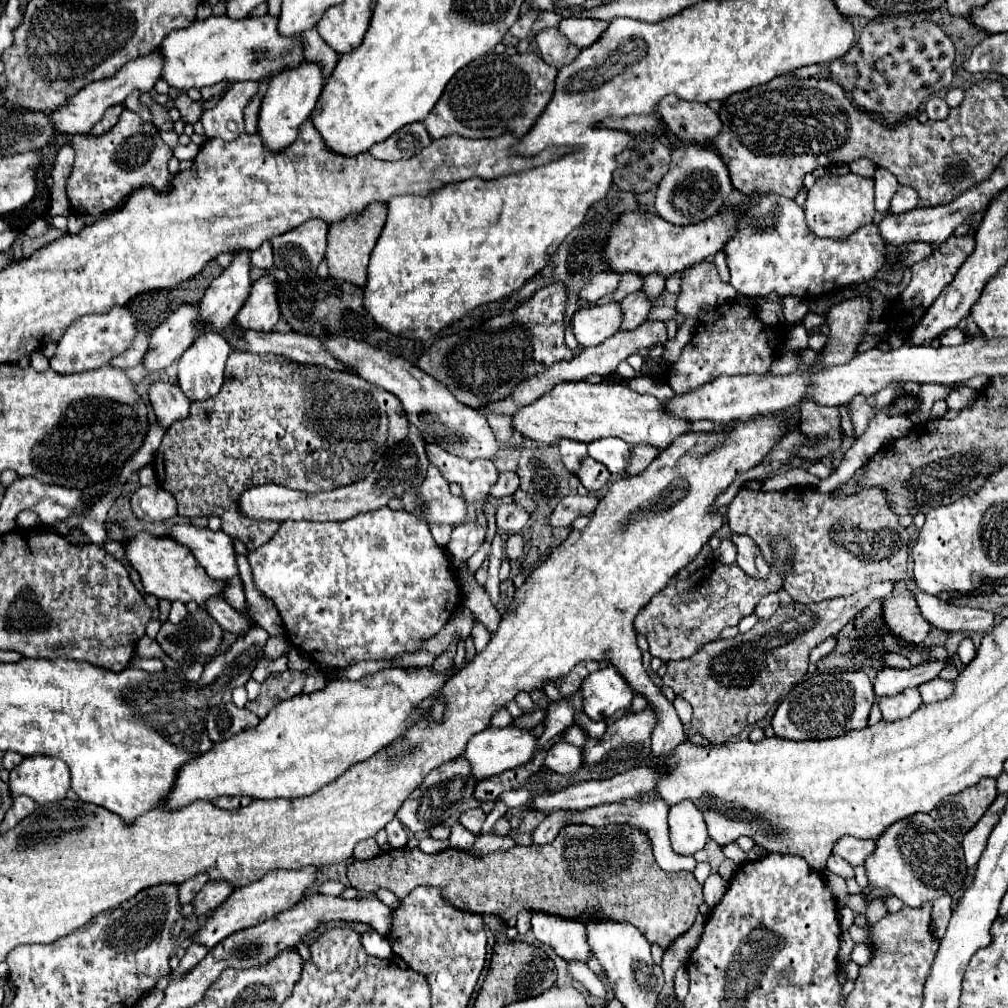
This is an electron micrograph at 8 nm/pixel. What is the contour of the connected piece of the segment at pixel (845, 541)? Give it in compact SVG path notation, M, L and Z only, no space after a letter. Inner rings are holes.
M743 487L727 509L727 523L729 523L731 533L749 535L771 567L775 565L773 545L779 539L789 543L791 567L783 575L783 589L787 591L787 595L793 601L809 605L809 603L833 599L839 595L851 595L875 581L893 581L906 585L907 589L913 593L922 616L937 629L943 629L947 633L953 633L953 631L985 631L985 633L989 633L997 623L997 619L991 611L947 605L947 603L939 601L937 596L923 593L917 587L914 579L908 577L906 570L907 557L909 557L909 531L899 523L899 517L889 507L887 493L881 487L861 487L851 495L817 493L815 487L791 487L787 491L767 491L767 493Z

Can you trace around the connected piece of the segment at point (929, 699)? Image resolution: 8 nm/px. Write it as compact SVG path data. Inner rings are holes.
M933 679L933 681L919 687L923 705L947 699L951 695L951 691L953 691L953 681L943 681L943 679Z

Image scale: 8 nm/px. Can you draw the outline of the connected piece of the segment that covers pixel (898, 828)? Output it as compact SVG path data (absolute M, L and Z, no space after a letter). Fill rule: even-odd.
M917 813L893 823L889 829L885 829L885 833L881 833L881 837L875 839L875 845L877 851L873 851L865 861L871 889L889 889L909 907L921 907L925 901L963 891L967 867L961 843L939 829L929 815Z

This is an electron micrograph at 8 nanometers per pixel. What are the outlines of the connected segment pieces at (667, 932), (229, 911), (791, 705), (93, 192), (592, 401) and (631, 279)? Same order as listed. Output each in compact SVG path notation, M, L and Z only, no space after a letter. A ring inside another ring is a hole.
M611 823L605 827L589 827L589 825L569 825L555 837L553 843L547 845L517 845L511 851L493 851L483 857L475 857L469 851L461 849L445 849L441 853L429 855L421 849L393 849L389 853L381 853L371 861L355 861L353 875L357 871L355 881L361 891L375 893L377 889L387 889L395 893L399 899L409 895L417 885L437 887L449 905L457 909L465 909L469 913L479 915L499 915L507 925L515 925L517 913L521 909L547 911L551 915L579 919L583 913L595 913L599 917L627 921L635 925L649 943L657 943L661 949L667 949L679 935L683 935L695 921L699 905L703 903L701 885L689 871L667 873L663 871L655 857L653 845L645 831L633 825Z
M305 867L305 869L299 869L299 871L269 871L265 873L265 877L261 877L259 881L255 883L249 883L241 889L235 889L225 903L221 903L211 919L205 923L205 927L193 937L195 943L203 943L207 945L209 949L215 947L219 941L223 941L225 937L241 931L241 929L249 929L269 917L275 917L277 913L285 911L285 909L291 909L293 905L297 905L307 889L315 883L317 879L317 873L319 873L319 867Z
M863 671L845 673L815 673L803 683L795 685L791 693L777 707L771 727L777 737L803 741L803 739L829 739L843 735L851 729L867 727L875 693L869 677Z
M125 109L109 133L103 133L101 137L75 135L71 143L75 149L75 163L67 181L67 197L73 211L79 215L99 217L115 211L141 187L153 187L159 193L169 191L171 173L167 163L173 157L173 151L161 139L155 125L143 121L133 111Z
M563 381L561 385L555 385L549 393L541 395L535 403L521 407L511 417L511 421L513 421L513 431L517 431L523 437L529 437L533 441L541 441L541 443L557 443L561 439L589 443L589 441L599 441L605 437L619 437L629 445L647 443L657 449L665 449L673 439L677 439L679 435L689 431L689 425L685 421L679 421L679 419L673 419L673 417L661 413L659 399L655 399L651 395L635 393L625 383L605 383L605 381L597 383L597 385L591 385L587 381Z
M623 273L623 275L621 275L621 283L619 283L617 291L615 291L613 295L605 297L605 299L603 299L603 303L609 303L609 301L623 301L629 293L633 293L633 291L641 289L641 285L643 285L643 283L645 283L645 277L635 275L635 273Z

